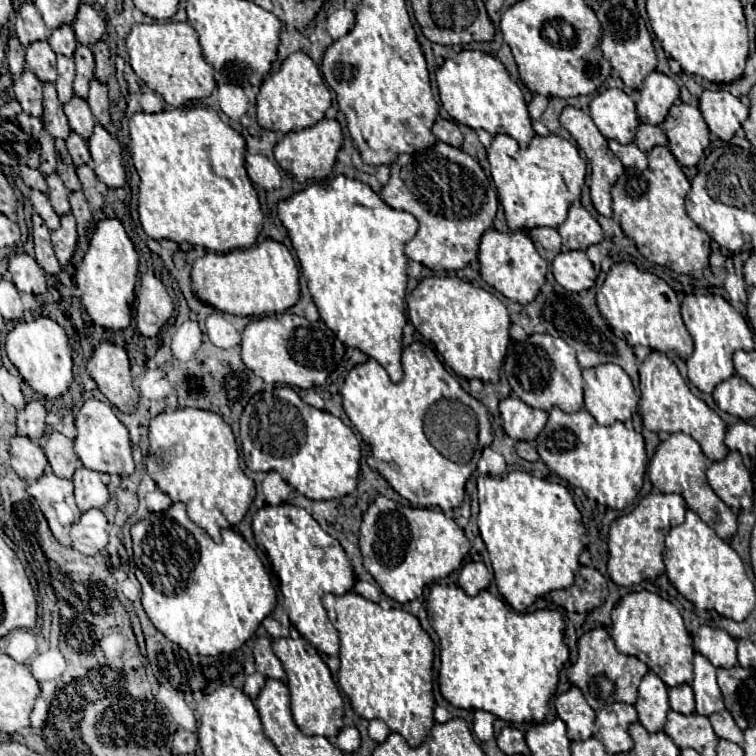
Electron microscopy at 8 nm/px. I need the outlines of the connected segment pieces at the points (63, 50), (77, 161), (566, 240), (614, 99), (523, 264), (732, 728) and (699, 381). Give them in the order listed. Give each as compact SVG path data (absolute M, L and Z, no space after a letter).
M62 25L60 29L54 29L50 39L48 39L52 51L56 55L68 55L72 57L74 55L74 49L76 49L76 35L74 35L74 29L70 25Z
M74 131L70 133L70 137L66 139L66 147L72 155L72 161L74 161L74 167L80 167L80 165L92 165L92 159L90 159L90 151L88 151L88 145L86 141L76 135Z
M570 207L566 221L558 227L558 233L562 237L562 247L566 249L586 251L590 245L604 241L600 223L584 207Z
M606 89L590 103L590 113L606 139L632 143L640 125L634 101L620 89Z
M488 229L480 239L478 249L478 261L480 261L480 275L482 279L492 285L496 291L500 291L504 297L516 301L516 303L532 303L538 295L542 283L546 281L548 263L538 255L532 239L524 233L500 233L496 229Z
M726 709L720 711L720 713L712 713L712 715L708 715L708 719L710 719L712 727L714 727L714 733L716 733L720 739L728 739L728 741L738 743L738 745L744 743L744 735L742 735L742 731L736 727L732 715L730 715Z
M686 295L682 301L682 319L694 339L694 351L686 359L688 379L702 393L712 393L718 383L734 375L732 355L738 349L752 351L754 335L746 319L722 295Z

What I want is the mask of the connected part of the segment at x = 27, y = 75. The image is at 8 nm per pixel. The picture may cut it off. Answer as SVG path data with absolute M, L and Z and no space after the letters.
M30 69L14 79L14 91L24 113L42 117L42 81Z

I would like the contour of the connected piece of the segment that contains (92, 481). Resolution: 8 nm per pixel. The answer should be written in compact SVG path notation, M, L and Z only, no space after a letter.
M78 467L74 473L74 495L76 495L76 505L78 509L90 511L90 509L102 509L108 501L108 489L100 479L100 473L90 471L86 467Z

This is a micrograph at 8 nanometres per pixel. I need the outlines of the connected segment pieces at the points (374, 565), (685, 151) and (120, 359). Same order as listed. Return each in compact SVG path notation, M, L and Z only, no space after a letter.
M378 495L362 515L360 551L364 557L364 567L382 591L398 603L418 599L428 581L434 583L460 569L468 549L470 541L464 531L440 509L406 507Z
M674 103L662 123L668 135L668 147L684 167L696 167L710 143L708 125L698 107Z
M108 341L100 343L88 361L88 373L114 407L122 413L136 411L138 393L134 391L130 361L122 347Z

